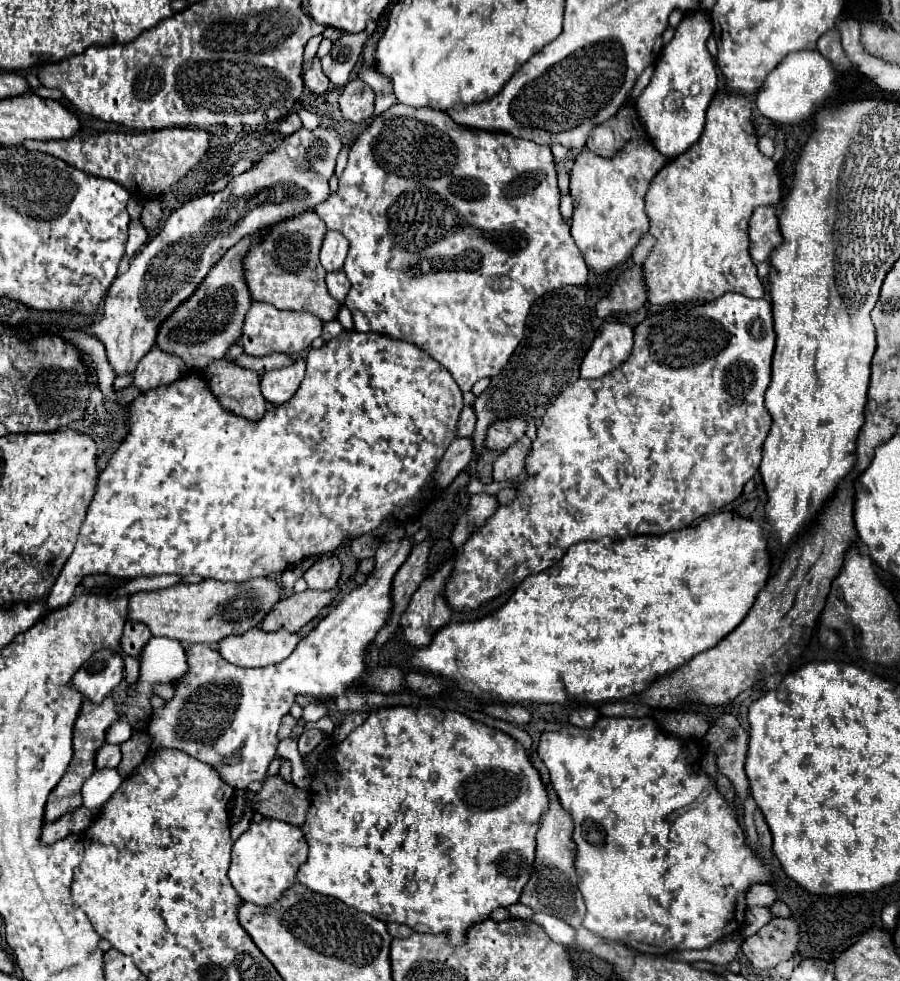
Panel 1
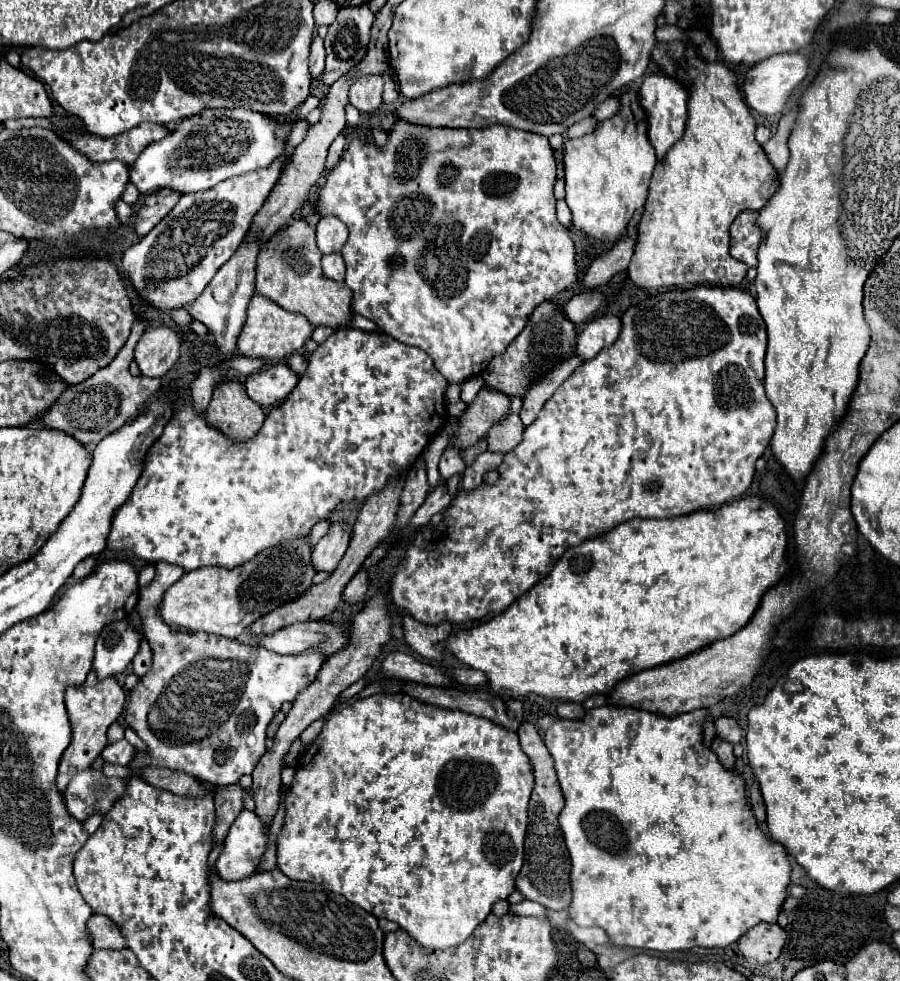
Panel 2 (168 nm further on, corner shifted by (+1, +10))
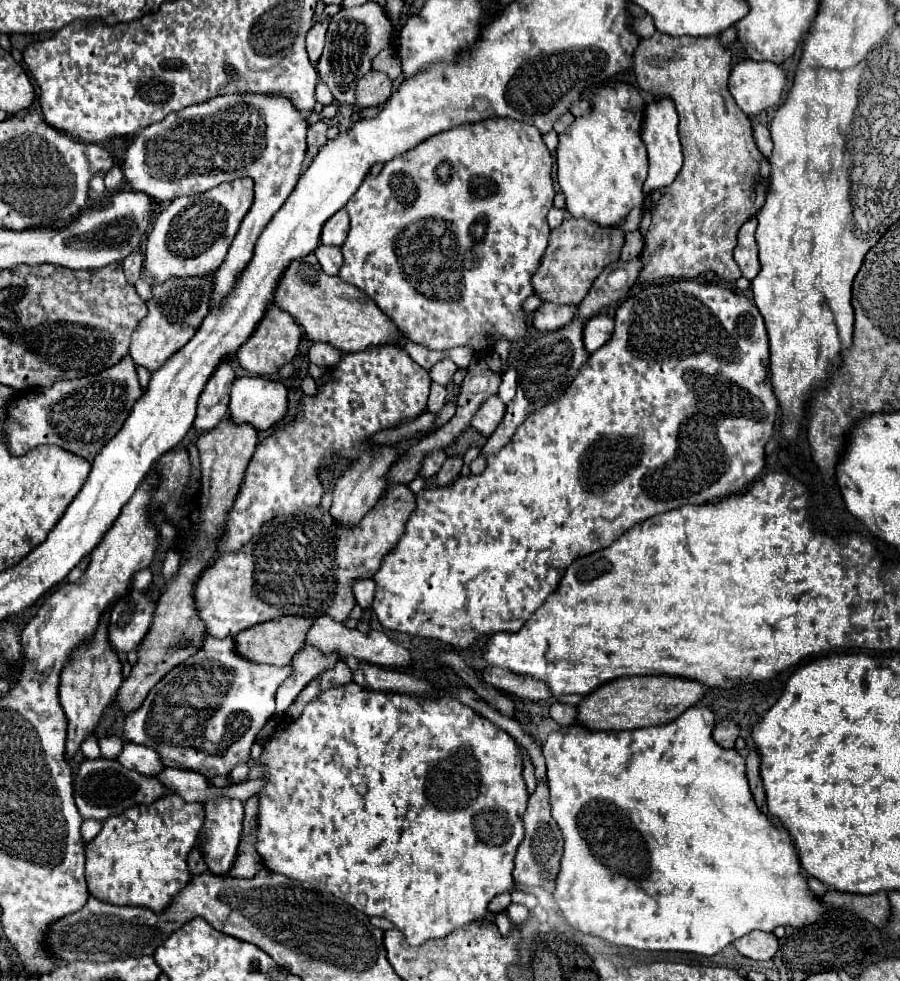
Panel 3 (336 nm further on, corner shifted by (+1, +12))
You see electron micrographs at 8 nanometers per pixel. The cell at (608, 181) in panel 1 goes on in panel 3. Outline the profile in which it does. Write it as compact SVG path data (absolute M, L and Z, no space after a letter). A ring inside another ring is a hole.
M614 82L604 86L592 98L592 110L586 116L574 120L574 124L558 136L556 162L558 162L558 184L566 196L566 210L576 218L588 218L600 226L618 226L626 214L640 206L644 200L644 180L648 172L646 146L640 138L644 116L644 98L632 84Z

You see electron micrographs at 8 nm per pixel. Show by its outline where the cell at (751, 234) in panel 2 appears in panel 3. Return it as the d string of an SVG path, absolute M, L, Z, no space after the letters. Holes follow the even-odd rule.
M750 218L748 222L744 222L744 226L740 226L738 242L734 248L734 260L740 266L742 276L746 276L748 280L752 280L760 270L754 230L756 230L756 218Z

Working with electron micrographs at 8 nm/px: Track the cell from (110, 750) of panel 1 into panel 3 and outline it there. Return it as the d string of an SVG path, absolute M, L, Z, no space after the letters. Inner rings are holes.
M126 742L116 760L120 764L124 764L128 770L136 770L136 772L146 774L146 776L154 776L164 768L160 756L152 748L140 746L134 742Z

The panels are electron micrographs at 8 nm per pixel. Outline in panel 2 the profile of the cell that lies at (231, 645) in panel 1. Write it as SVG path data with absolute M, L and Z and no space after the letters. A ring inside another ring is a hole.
M302 622L282 628L272 636L260 636L258 642L278 654L302 654L318 648L326 658L348 646L348 630L332 622Z

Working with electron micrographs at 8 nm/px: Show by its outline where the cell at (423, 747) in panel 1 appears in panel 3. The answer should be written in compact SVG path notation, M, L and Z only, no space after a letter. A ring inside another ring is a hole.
M354 682L330 688L312 700L294 722L282 722L276 728L264 744L260 762L268 766L268 784L260 790L256 850L260 852L266 868L292 880L310 882L314 888L346 900L366 916L382 916L390 920L404 934L410 946L420 946L430 938L444 938L454 930L484 918L484 914L488 914L490 900L498 894L510 892L514 886L512 866L516 850L524 838L522 814L528 802L528 790L522 778L522 758L516 740L470 706L460 704L448 692L438 692L434 698L422 700L412 694L364 690Z

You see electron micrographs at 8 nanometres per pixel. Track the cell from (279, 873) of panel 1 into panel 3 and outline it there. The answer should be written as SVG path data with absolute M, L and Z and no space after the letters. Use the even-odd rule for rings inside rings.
M218 798L214 802L206 802L204 810L206 822L198 842L202 842L208 870L224 876L232 870L238 854L244 806L240 800Z

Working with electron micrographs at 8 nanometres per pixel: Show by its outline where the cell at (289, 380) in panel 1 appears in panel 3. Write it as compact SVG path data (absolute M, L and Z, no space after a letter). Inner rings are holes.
M242 376L234 380L228 410L234 422L248 422L258 432L268 430L288 410L286 386L266 376Z

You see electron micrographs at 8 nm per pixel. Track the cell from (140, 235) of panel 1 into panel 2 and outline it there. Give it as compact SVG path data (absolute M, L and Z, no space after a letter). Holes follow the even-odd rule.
M116 200L116 202L114 202L114 210L116 210L120 222L122 222L122 224L128 224L128 220L130 220L130 216L132 216L132 208L130 208L124 200Z

